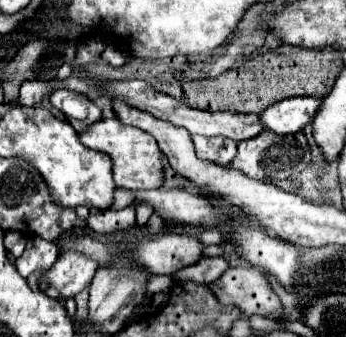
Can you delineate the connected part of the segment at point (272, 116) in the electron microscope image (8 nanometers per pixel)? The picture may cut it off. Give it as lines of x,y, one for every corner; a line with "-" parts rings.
285,98
261,112
261,120
265,128
271,128
277,134
299,132
315,118
319,104
321,100
317,98

